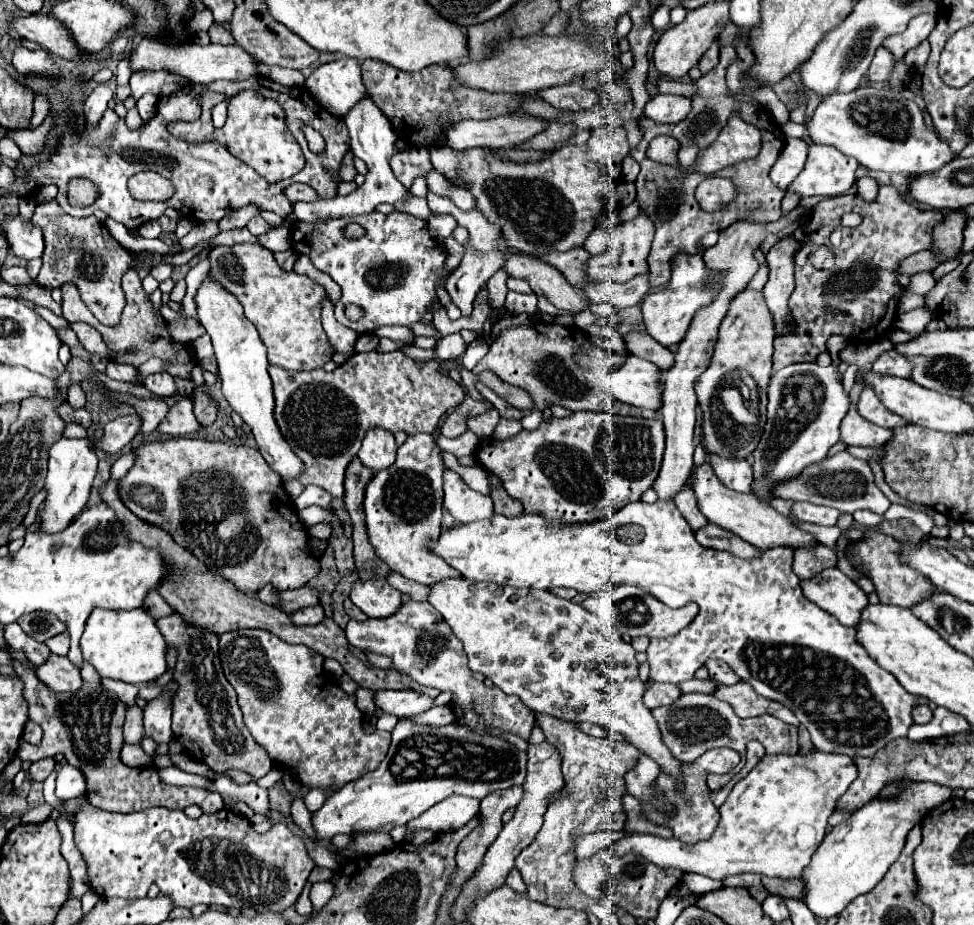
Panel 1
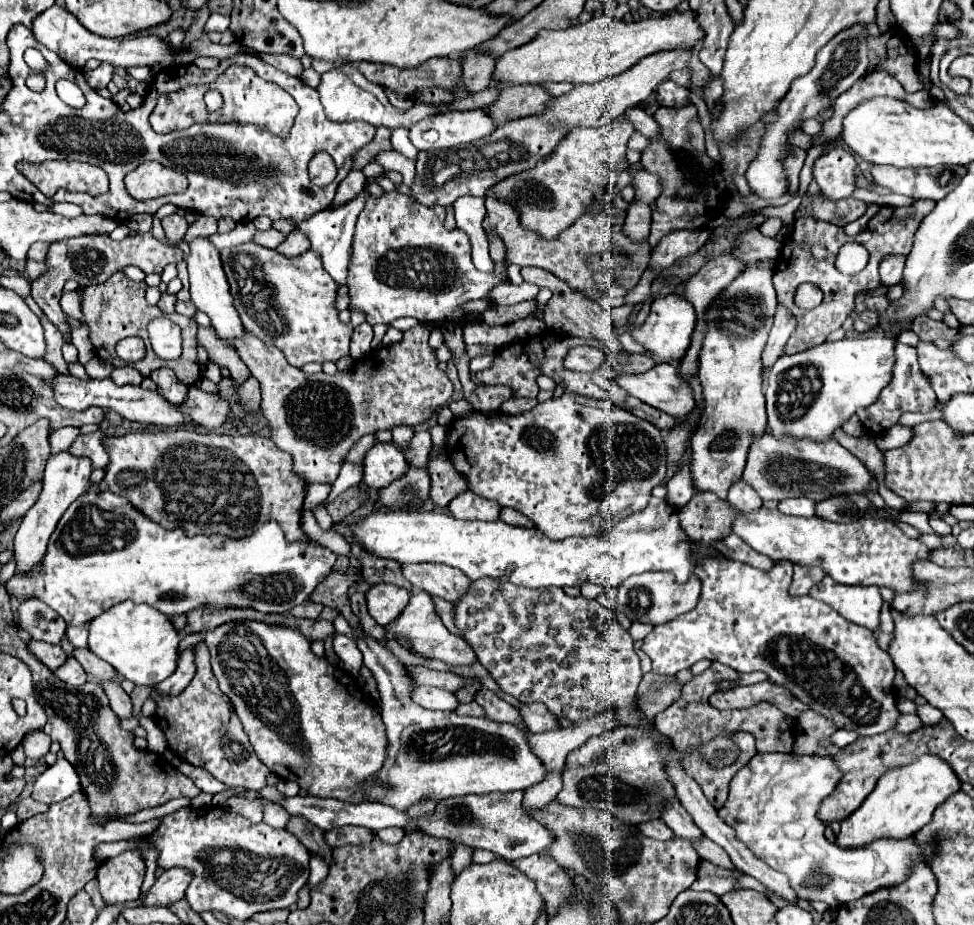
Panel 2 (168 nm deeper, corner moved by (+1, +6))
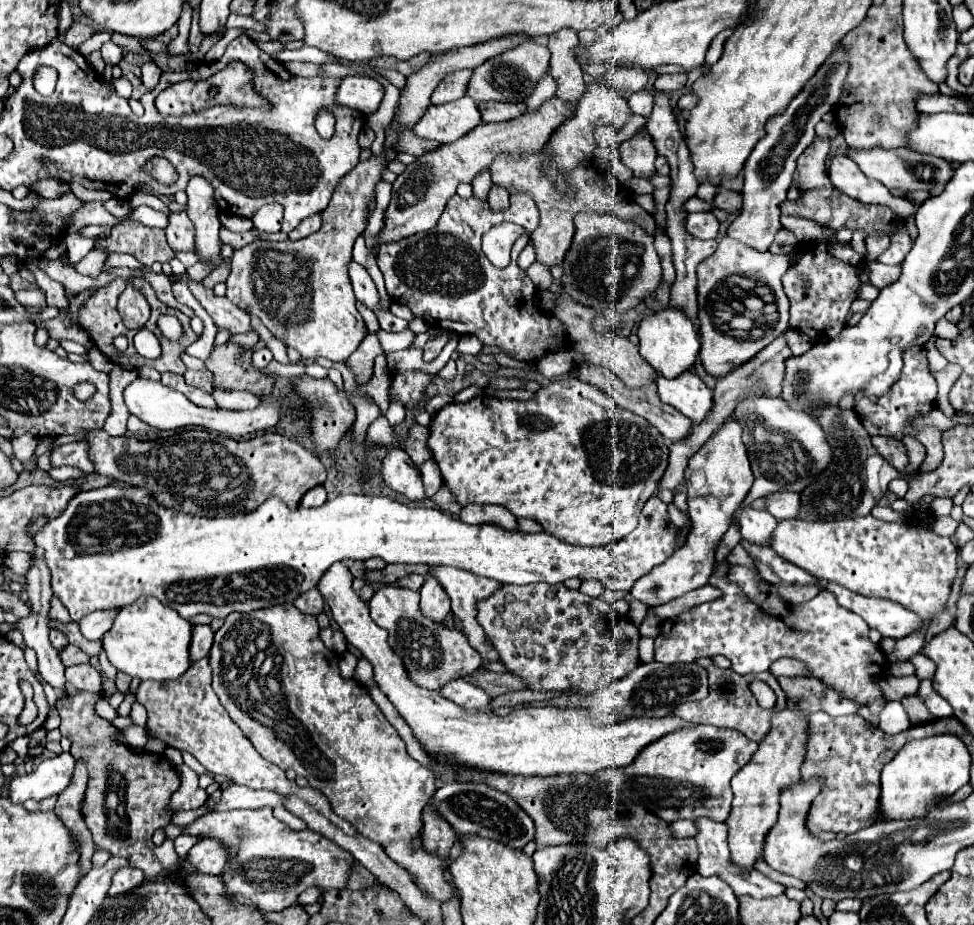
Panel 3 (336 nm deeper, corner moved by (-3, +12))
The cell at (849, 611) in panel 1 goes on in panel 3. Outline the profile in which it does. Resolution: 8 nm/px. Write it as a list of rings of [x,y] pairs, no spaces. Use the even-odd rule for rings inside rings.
[[[826,584],[826,590],[830,590],[838,604],[850,612],[856,612],[864,622],[878,630],[882,638],[900,640],[902,636],[910,636],[910,632],[918,632],[922,628],[922,618],[914,612],[900,608],[900,604],[882,600],[882,598],[866,598],[856,592],[846,592],[846,588],[840,588],[838,584]]]

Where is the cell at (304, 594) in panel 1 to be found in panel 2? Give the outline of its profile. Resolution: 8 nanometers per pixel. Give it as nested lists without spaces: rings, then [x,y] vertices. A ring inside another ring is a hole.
[[[332,572],[330,578],[326,578],[324,582],[320,582],[316,588],[314,588],[314,594],[310,594],[310,600],[314,602],[320,602],[324,606],[330,606],[330,608],[338,608],[340,614],[350,622],[350,626],[356,630],[356,634],[364,634],[358,618],[354,616],[354,612],[350,612],[350,602],[348,602],[348,588],[350,584],[358,582],[362,576],[346,576],[342,572]]]

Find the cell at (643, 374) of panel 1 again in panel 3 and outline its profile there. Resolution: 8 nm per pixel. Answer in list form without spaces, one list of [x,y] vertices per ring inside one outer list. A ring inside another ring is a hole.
[[[692,370],[680,374],[674,380],[660,376],[658,396],[664,404],[674,406],[684,416],[688,416],[692,424],[706,420],[712,408],[712,390],[708,390],[706,384]]]

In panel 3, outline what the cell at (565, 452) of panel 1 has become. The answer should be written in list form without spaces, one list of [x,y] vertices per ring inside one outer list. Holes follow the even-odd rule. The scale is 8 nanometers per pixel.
[[[564,378],[564,380],[552,382],[544,388],[540,388],[536,392],[536,396],[530,398],[530,400],[508,400],[508,398],[502,400],[502,398],[490,398],[486,394],[480,394],[480,396],[476,396],[470,402],[464,402],[464,404],[450,402],[446,408],[442,408],[440,412],[436,412],[432,416],[428,448],[430,448],[430,454],[432,454],[434,462],[440,468],[440,474],[442,474],[442,480],[444,480],[446,488],[452,492],[452,496],[456,498],[456,502],[462,508],[466,504],[498,504],[498,506],[504,506],[516,518],[536,520],[536,522],[542,524],[544,532],[556,536],[562,542],[574,544],[574,546],[606,546],[610,542],[616,542],[616,540],[628,536],[636,528],[642,506],[654,494],[656,484],[658,484],[658,480],[662,478],[662,474],[668,466],[668,446],[666,446],[664,438],[660,436],[660,432],[654,426],[650,426],[644,418],[640,418],[640,416],[636,416],[628,410],[618,410],[610,396],[606,396],[596,386],[590,386],[590,384],[586,384],[578,378]]]

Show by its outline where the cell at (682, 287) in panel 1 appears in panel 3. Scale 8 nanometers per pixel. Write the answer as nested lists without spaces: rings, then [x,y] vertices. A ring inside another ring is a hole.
[[[666,308],[656,316],[644,318],[638,328],[638,338],[640,338],[640,356],[662,376],[674,378],[680,376],[682,372],[690,370],[696,362],[700,342],[698,334],[694,330],[694,322],[688,320],[680,310]]]

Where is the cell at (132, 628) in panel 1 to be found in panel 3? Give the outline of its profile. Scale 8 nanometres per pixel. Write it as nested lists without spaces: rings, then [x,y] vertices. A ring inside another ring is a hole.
[[[142,596],[118,612],[102,644],[110,664],[128,676],[140,680],[176,680],[190,668],[190,640],[192,624],[188,620],[178,616],[170,606],[158,602],[158,598]]]

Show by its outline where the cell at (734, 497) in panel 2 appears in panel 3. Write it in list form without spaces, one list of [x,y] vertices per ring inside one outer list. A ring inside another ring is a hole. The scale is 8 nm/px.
[[[746,508],[740,512],[740,524],[742,524],[740,534],[746,542],[758,544],[758,546],[768,546],[778,520],[774,520],[774,516],[770,516],[764,510]]]

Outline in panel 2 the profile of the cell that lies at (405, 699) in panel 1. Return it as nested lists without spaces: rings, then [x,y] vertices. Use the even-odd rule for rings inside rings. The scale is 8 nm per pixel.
[[[416,686],[412,692],[414,702],[418,702],[424,708],[430,710],[454,710],[458,706],[458,700],[452,692],[442,688],[430,688],[430,686]]]

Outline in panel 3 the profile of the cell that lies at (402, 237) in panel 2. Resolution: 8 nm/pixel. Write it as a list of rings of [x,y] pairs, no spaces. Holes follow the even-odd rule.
[[[512,192],[510,204],[504,210],[492,210],[486,200],[478,200],[476,196],[460,198],[458,194],[446,202],[444,214],[440,216],[438,224],[428,230],[420,232],[416,236],[410,236],[400,242],[384,244],[378,250],[378,266],[386,280],[388,296],[394,298],[400,304],[406,304],[416,318],[426,320],[432,328],[452,330],[456,334],[472,334],[476,336],[484,346],[498,346],[508,356],[516,358],[518,362],[532,362],[536,364],[544,356],[558,350],[558,344],[566,340],[566,326],[548,312],[540,312],[536,304],[536,286],[526,276],[526,272],[516,264],[516,258],[520,250],[530,242],[530,232],[538,228],[538,208],[534,204],[534,198],[528,192]],[[500,222],[516,222],[526,232],[514,242],[512,246],[512,260],[510,266],[500,270],[490,264],[490,260],[482,252],[482,234],[488,232],[492,226]]]

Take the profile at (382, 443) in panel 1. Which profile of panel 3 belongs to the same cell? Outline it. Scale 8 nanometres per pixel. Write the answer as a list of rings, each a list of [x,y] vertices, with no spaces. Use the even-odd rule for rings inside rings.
[[[394,448],[388,452],[388,456],[382,462],[382,476],[384,476],[384,482],[394,492],[404,494],[408,500],[414,500],[414,502],[426,500],[420,470],[414,468],[410,456],[404,450]]]

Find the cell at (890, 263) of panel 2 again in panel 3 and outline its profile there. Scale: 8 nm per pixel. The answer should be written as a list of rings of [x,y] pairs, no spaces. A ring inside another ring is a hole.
[[[868,258],[864,260],[864,270],[870,278],[870,284],[876,286],[878,290],[896,282],[900,276],[900,266],[886,266],[886,264],[880,264],[876,260],[868,260]]]

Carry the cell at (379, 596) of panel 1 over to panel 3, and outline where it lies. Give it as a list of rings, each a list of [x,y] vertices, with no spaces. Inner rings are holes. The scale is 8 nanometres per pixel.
[[[398,586],[380,588],[368,602],[372,620],[378,626],[388,630],[388,644],[396,652],[396,656],[402,658],[402,664],[410,680],[414,680],[414,684],[418,684],[420,688],[440,692],[450,680],[464,678],[474,670],[478,670],[480,656],[476,650],[470,648],[462,632],[458,632],[456,628],[440,626],[440,624],[434,624],[432,620],[426,620],[418,604],[420,604],[418,592],[408,588],[398,588]]]

